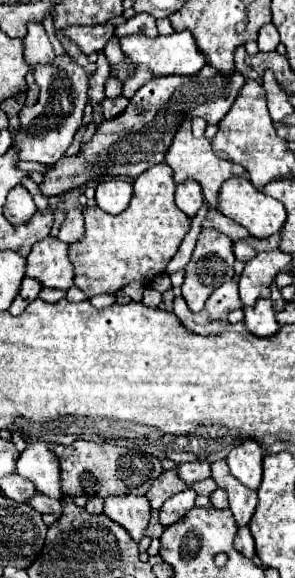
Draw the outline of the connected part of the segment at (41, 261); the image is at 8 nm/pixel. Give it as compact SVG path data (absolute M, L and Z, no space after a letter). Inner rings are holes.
M44 238L28 254L26 276L36 278L46 288L68 290L74 284L74 268L68 260L68 244L58 238Z

